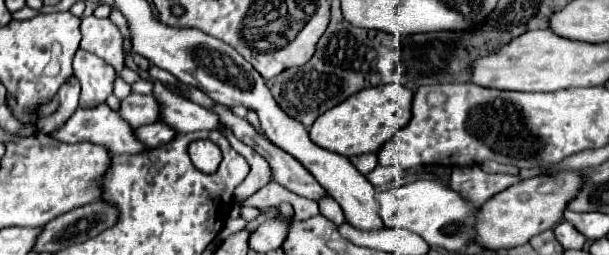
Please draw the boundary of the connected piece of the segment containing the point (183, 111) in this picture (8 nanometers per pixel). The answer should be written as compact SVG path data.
M154 83L154 97L162 103L162 123L172 127L176 133L190 133L202 129L218 129L222 123L218 115L204 109L190 99L174 95L162 83Z

